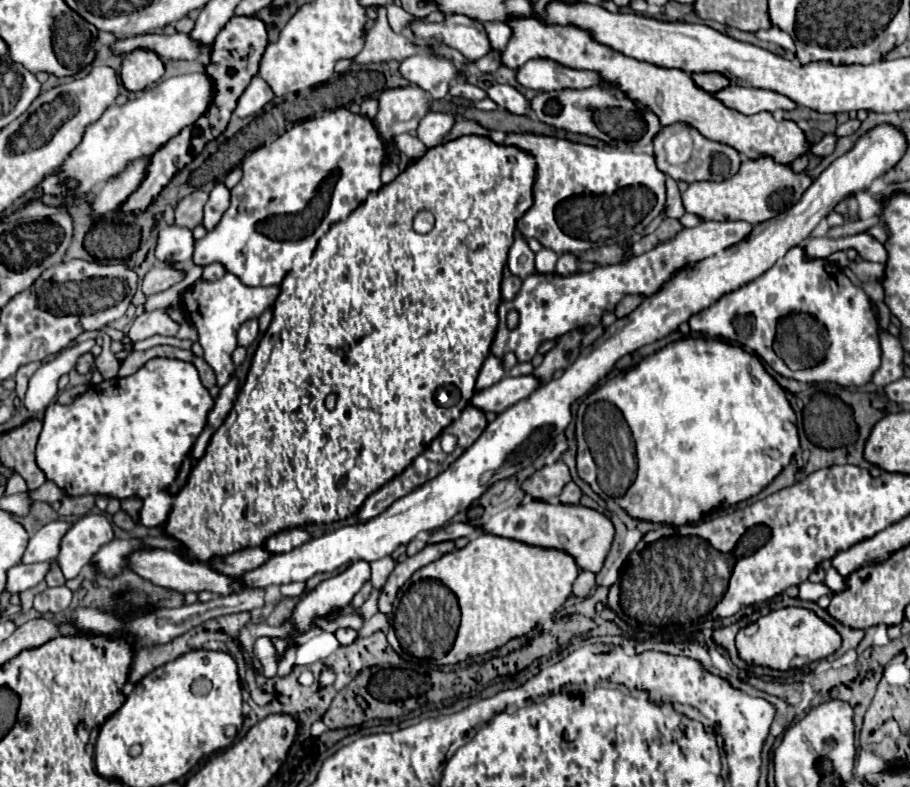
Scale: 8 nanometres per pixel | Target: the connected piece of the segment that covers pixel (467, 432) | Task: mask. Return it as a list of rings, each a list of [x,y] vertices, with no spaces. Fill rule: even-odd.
[[[468,404],[460,418],[454,420],[444,432],[450,432],[450,434],[456,434],[458,436],[458,448],[468,448],[472,446],[478,436],[484,432],[488,420],[486,420],[486,414],[482,410],[478,410],[476,406]]]

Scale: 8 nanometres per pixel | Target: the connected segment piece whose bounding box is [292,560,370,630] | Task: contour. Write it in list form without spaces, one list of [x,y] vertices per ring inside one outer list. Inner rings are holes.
[[[364,560],[352,562],[342,574],[332,576],[318,584],[308,596],[304,596],[294,610],[294,624],[298,630],[312,628],[314,616],[328,616],[332,610],[348,606],[352,596],[370,580],[370,564]]]

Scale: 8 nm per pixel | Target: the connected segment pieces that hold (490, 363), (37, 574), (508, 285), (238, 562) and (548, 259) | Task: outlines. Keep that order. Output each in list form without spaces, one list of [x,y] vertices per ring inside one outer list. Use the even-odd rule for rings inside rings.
[[[490,354],[490,356],[486,358],[486,362],[484,362],[480,374],[478,374],[476,390],[484,390],[484,388],[488,388],[488,386],[500,382],[500,380],[504,378],[504,374],[506,374],[506,370],[504,370],[504,362],[502,362],[502,358]]]
[[[42,562],[42,564],[16,564],[14,568],[8,570],[6,592],[20,594],[20,592],[36,586],[40,580],[44,580],[48,568],[50,568],[50,562]]]
[[[508,276],[502,280],[502,298],[504,300],[512,300],[516,296],[516,292],[520,290],[522,280],[518,276]]]
[[[244,548],[230,556],[214,558],[210,566],[228,576],[242,576],[244,572],[256,570],[260,564],[268,562],[268,558],[272,558],[272,552],[268,552],[266,548]]]
[[[542,248],[542,250],[536,254],[536,272],[538,272],[538,274],[552,274],[556,262],[558,262],[558,254],[556,254],[554,250]]]

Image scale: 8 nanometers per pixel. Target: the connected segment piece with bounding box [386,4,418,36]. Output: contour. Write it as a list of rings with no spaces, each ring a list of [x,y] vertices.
[[[387,4],[387,19],[388,26],[396,32],[396,34],[410,34],[409,24],[414,20],[415,17],[407,13],[401,6],[395,4]]]

